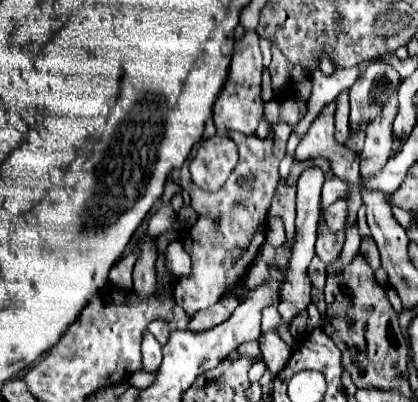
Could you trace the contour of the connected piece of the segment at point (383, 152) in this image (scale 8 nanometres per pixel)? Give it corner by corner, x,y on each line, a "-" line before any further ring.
394,94
384,104
380,116
374,122
370,122
366,128
364,148
358,154
362,178
370,178
376,172
380,172
380,168
384,168
384,164
392,156
392,120
396,116
396,108
398,108
398,100

